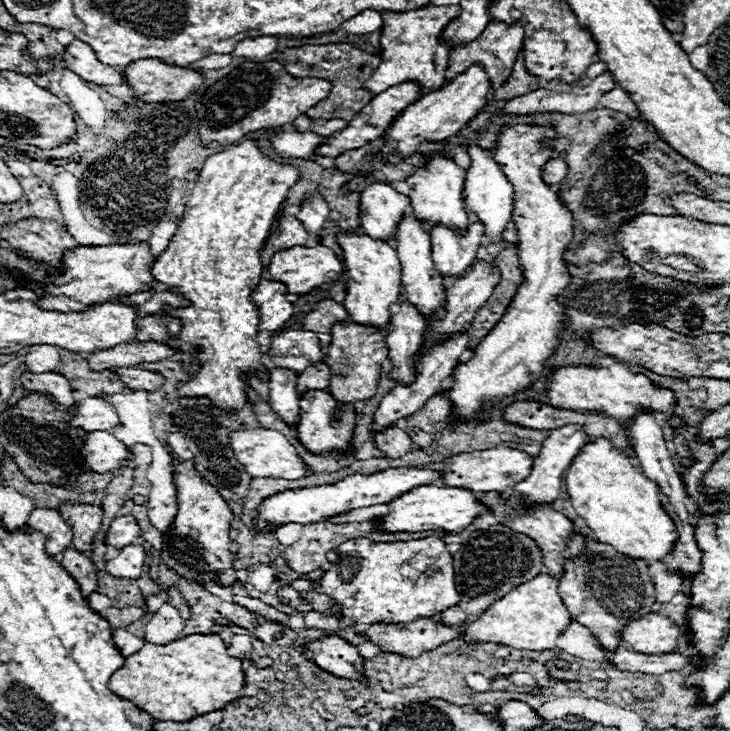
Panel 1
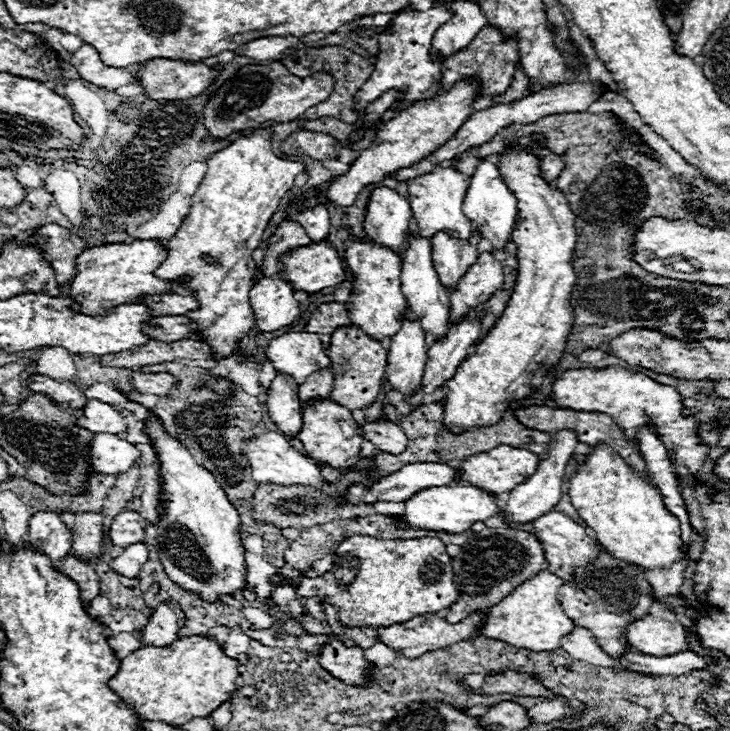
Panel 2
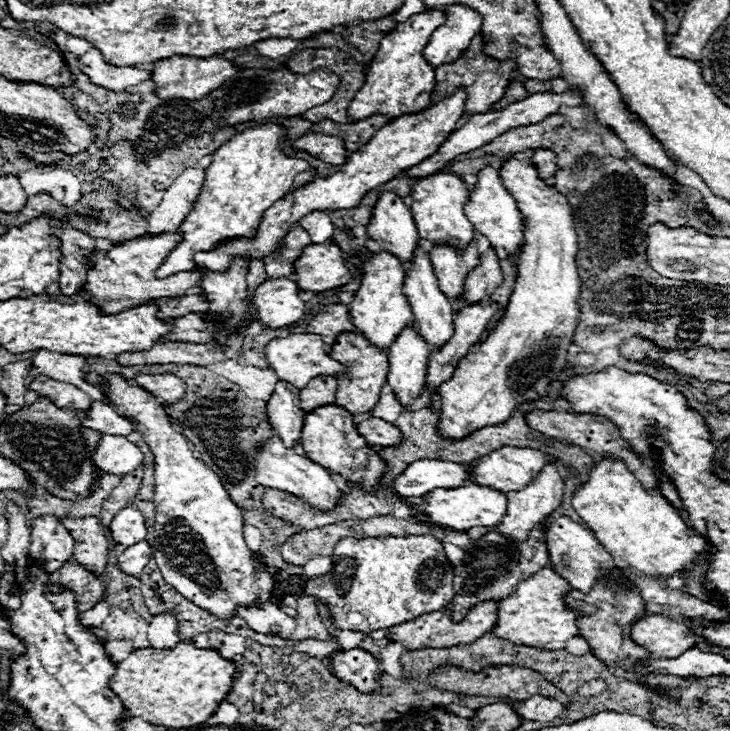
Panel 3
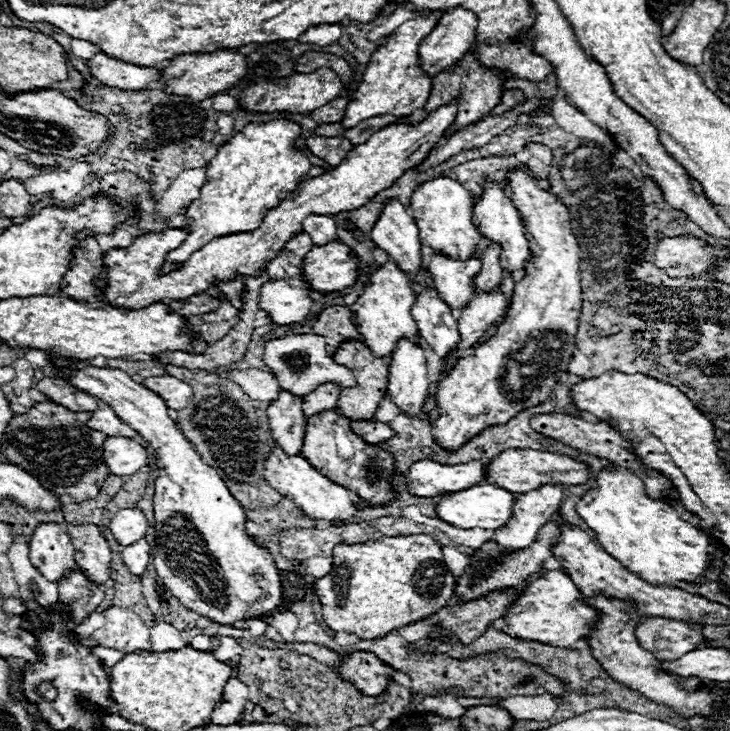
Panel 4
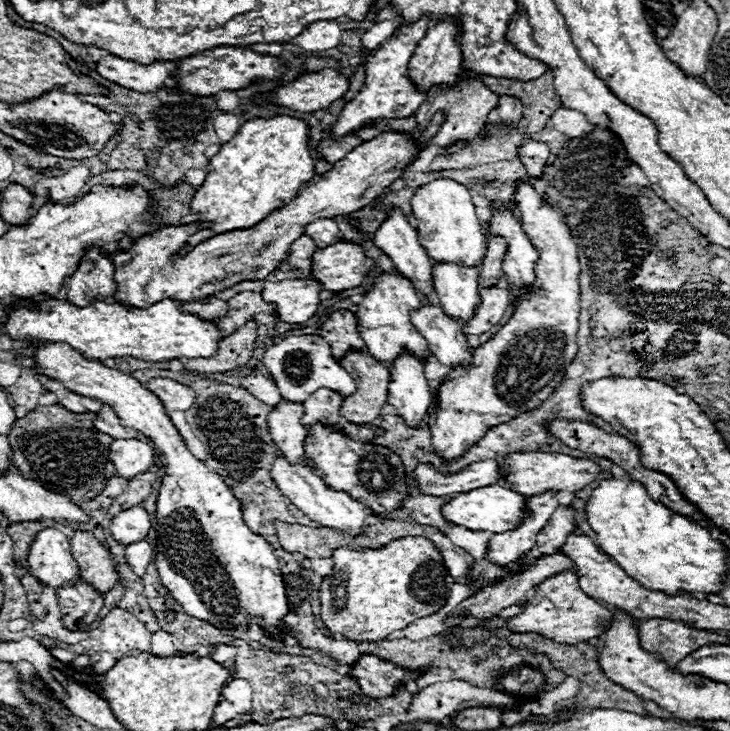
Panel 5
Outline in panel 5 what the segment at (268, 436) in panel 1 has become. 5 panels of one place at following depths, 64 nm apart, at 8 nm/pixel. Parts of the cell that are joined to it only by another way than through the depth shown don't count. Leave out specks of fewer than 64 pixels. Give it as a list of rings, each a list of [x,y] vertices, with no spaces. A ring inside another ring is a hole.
[[[276,458],[276,462],[272,464],[272,480],[280,488],[280,492],[286,494],[298,506],[298,510],[302,510],[310,520],[314,520],[322,526],[334,528],[334,530],[344,530],[346,534],[362,534],[364,532],[370,510],[364,508],[360,502],[352,500],[346,492],[336,492],[336,490],[328,488],[322,482],[322,478],[316,476],[308,466],[304,466],[304,464],[292,466],[292,464],[288,464],[288,460]]]

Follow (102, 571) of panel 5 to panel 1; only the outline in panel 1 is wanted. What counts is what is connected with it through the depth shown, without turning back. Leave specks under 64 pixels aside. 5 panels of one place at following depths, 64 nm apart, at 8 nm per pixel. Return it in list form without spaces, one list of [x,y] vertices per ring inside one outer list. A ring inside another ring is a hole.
[[[70,504],[60,506],[60,514],[72,526],[74,532],[72,548],[80,552],[92,552],[92,540],[100,532],[102,524],[102,508],[86,504]]]

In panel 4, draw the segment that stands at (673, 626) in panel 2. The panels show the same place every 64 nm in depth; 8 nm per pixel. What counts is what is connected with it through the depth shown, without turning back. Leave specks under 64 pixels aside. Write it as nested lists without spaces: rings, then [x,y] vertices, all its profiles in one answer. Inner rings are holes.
[[[646,618],[636,626],[636,638],[642,648],[652,652],[658,660],[682,658],[688,650],[696,650],[704,642],[700,630],[668,618]]]

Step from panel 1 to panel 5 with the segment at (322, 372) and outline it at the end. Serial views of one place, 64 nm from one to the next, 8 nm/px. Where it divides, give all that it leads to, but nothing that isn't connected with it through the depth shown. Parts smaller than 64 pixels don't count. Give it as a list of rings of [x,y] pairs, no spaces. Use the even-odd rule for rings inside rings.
[[[320,388],[316,390],[306,402],[304,402],[304,426],[310,428],[314,424],[340,424],[340,406],[342,406],[342,396]]]

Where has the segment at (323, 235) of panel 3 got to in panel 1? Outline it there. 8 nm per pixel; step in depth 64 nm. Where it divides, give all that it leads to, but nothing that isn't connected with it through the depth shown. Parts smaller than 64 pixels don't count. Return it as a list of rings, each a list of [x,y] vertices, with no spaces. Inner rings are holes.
[[[310,196],[298,212],[298,220],[308,230],[308,234],[320,236],[326,220],[328,220],[328,204],[320,196]]]

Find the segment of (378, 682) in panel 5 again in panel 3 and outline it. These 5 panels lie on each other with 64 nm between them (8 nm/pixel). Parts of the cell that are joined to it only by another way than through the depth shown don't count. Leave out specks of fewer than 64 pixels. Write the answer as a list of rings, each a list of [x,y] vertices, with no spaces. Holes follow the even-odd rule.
[[[352,648],[334,652],[328,666],[332,674],[336,674],[336,678],[352,684],[360,692],[374,692],[380,686],[380,664],[366,650]]]

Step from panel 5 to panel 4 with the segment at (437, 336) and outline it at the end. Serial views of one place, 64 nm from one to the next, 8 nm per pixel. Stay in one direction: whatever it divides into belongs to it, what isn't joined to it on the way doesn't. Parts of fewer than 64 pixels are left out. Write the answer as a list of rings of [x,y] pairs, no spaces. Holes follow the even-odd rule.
[[[422,290],[416,296],[416,304],[410,310],[422,340],[444,360],[460,342],[458,320],[452,318],[452,310],[438,298],[436,290]]]

